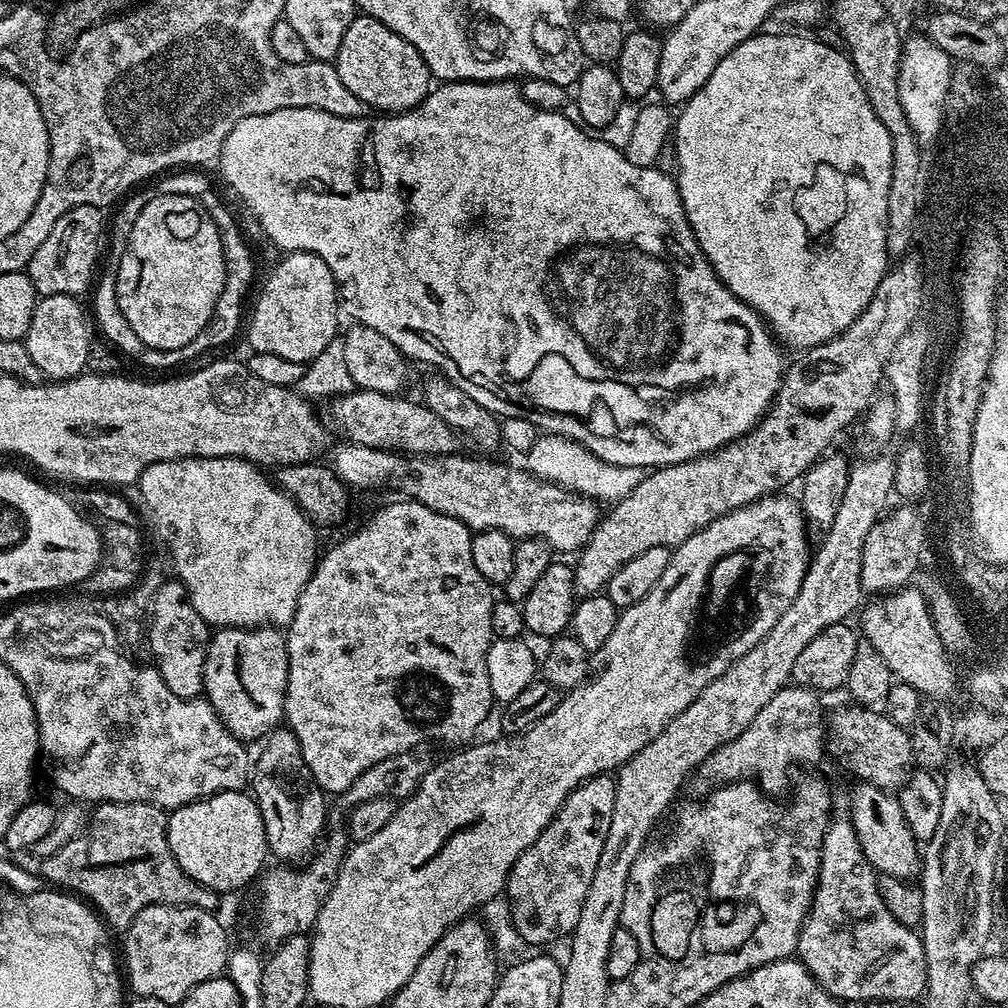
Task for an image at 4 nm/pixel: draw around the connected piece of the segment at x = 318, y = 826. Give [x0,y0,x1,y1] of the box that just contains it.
[250,727,326,862]

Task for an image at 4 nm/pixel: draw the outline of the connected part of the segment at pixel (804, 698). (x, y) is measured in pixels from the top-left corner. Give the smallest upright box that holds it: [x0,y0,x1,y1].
[698,686,826,794]

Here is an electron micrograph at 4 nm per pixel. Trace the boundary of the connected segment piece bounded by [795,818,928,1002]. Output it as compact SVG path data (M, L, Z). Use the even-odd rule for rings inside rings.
M836 818L828 825L820 855L820 878L816 882L816 892L812 895L812 907L800 931L795 955L806 966L808 973L827 992L833 994L865 992L865 997L874 1000L905 1002L919 1001L925 995L928 971L924 941L919 931L902 926L902 922L898 922L898 918L886 910L886 902L882 902L880 893L878 873L861 850L851 819Z

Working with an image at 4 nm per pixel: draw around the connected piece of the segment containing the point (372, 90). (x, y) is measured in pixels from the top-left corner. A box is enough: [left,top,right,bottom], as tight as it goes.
[334,14,430,114]

